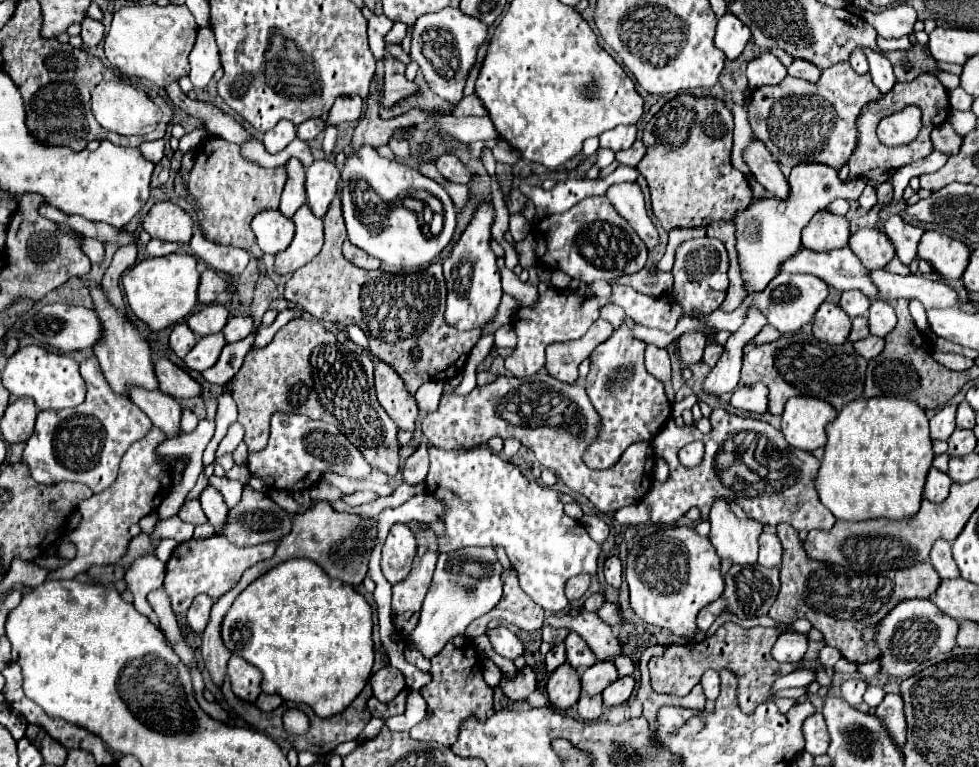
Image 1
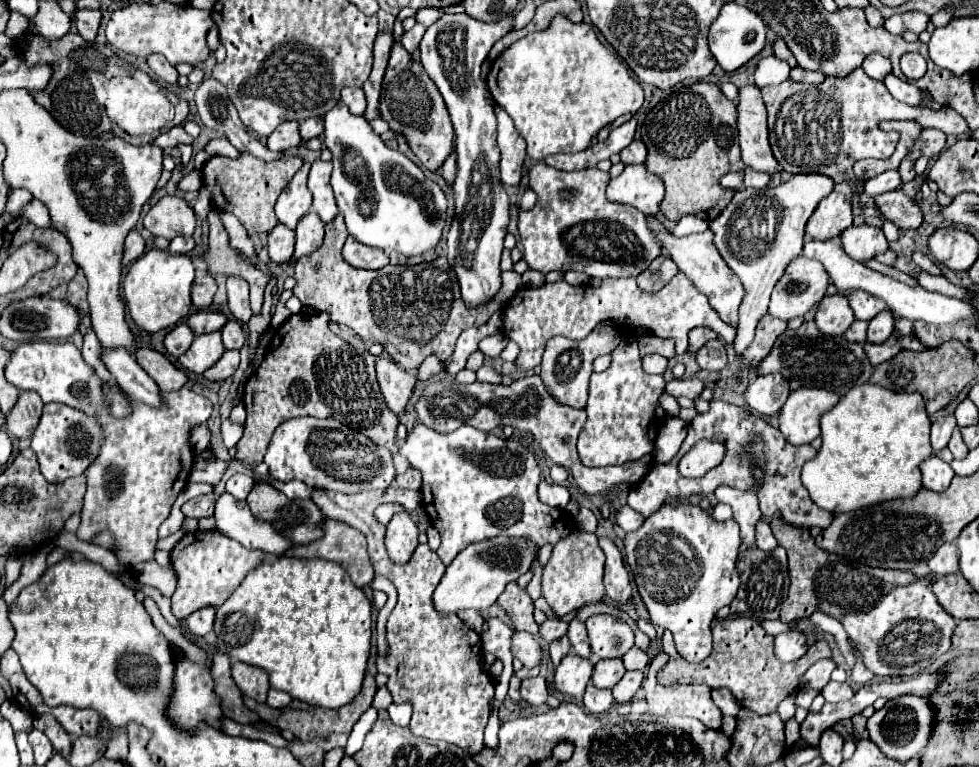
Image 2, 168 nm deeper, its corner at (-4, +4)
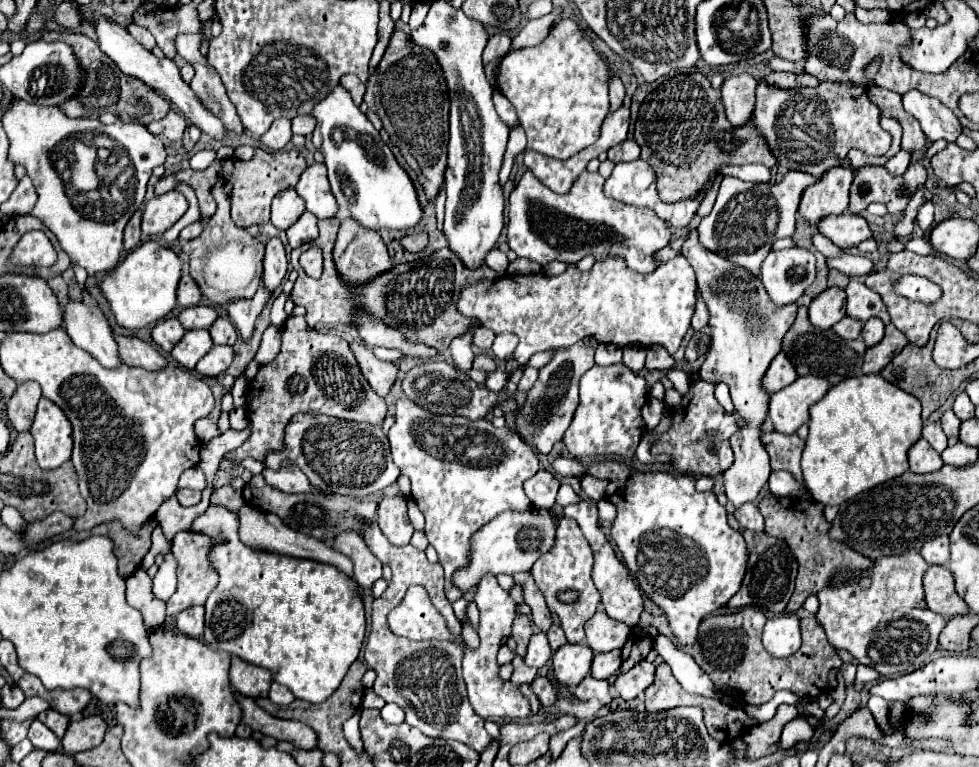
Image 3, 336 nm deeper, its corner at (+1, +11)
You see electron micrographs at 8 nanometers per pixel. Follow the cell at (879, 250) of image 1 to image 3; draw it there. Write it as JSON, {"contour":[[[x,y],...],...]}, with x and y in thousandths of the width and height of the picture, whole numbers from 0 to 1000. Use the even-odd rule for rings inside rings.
{"contour":[[[874,279],[844,282],[834,295],[846,313],[850,313],[860,326],[876,321],[880,313],[891,308],[887,289],[880,282],[874,282]]]}

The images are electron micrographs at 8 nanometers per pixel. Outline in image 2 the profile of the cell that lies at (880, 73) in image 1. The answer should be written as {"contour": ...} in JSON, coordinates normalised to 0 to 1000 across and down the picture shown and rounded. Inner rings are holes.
{"contour":[[[906,95],[902,108],[904,108],[904,113],[908,116],[908,121],[910,121],[916,132],[922,132],[922,134],[933,137],[933,140],[937,140],[937,137],[941,134],[941,121],[939,121],[939,116],[937,116],[935,111],[928,111],[926,106],[914,100],[912,95]]]}

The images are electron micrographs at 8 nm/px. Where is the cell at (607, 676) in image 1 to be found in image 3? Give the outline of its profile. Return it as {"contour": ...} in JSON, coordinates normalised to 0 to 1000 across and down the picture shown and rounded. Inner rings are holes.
{"contour":[[[633,847],[609,853],[605,860],[605,881],[609,881],[611,887],[619,887],[621,881],[625,881],[633,871],[633,866],[635,866]]]}

